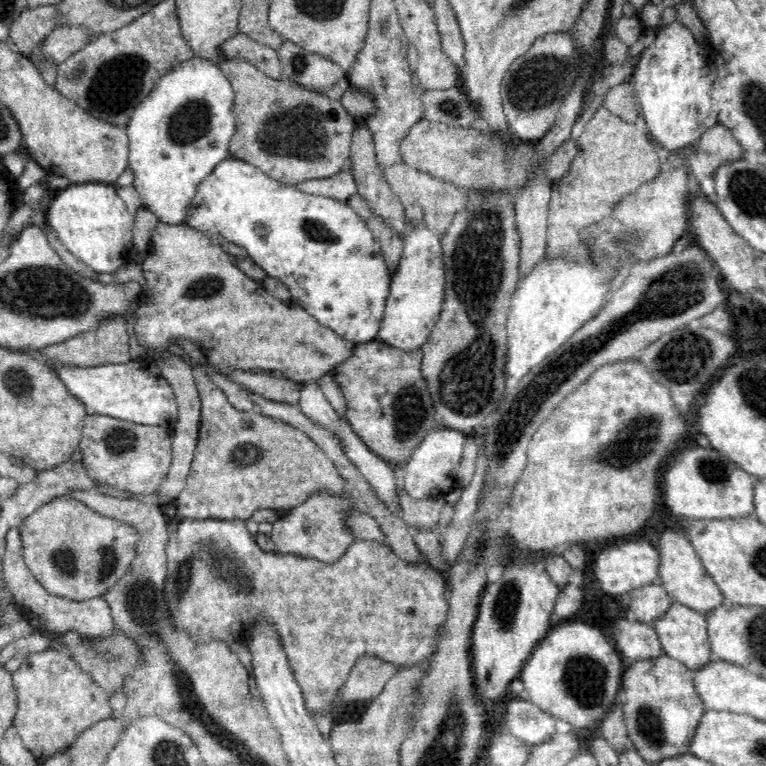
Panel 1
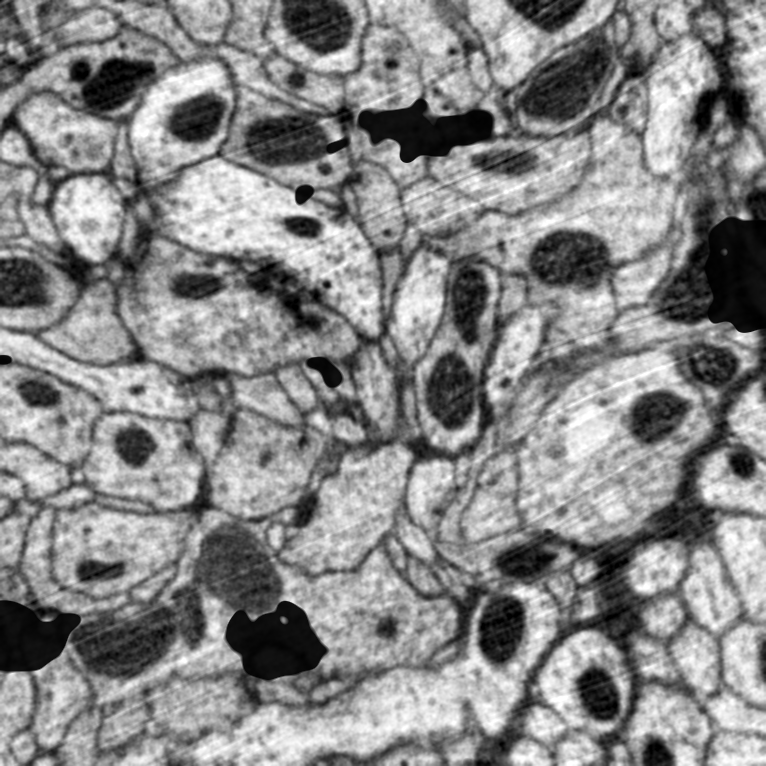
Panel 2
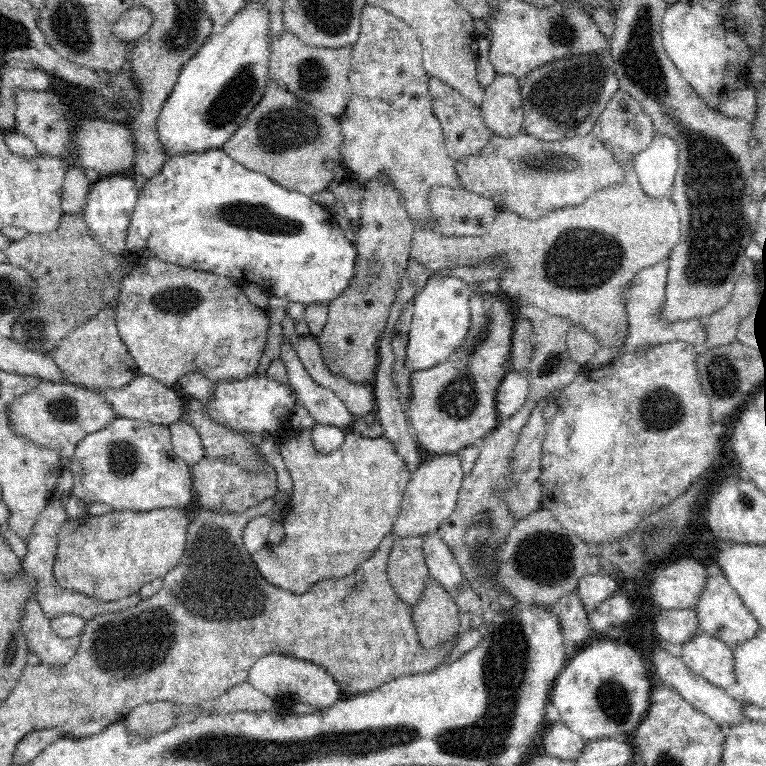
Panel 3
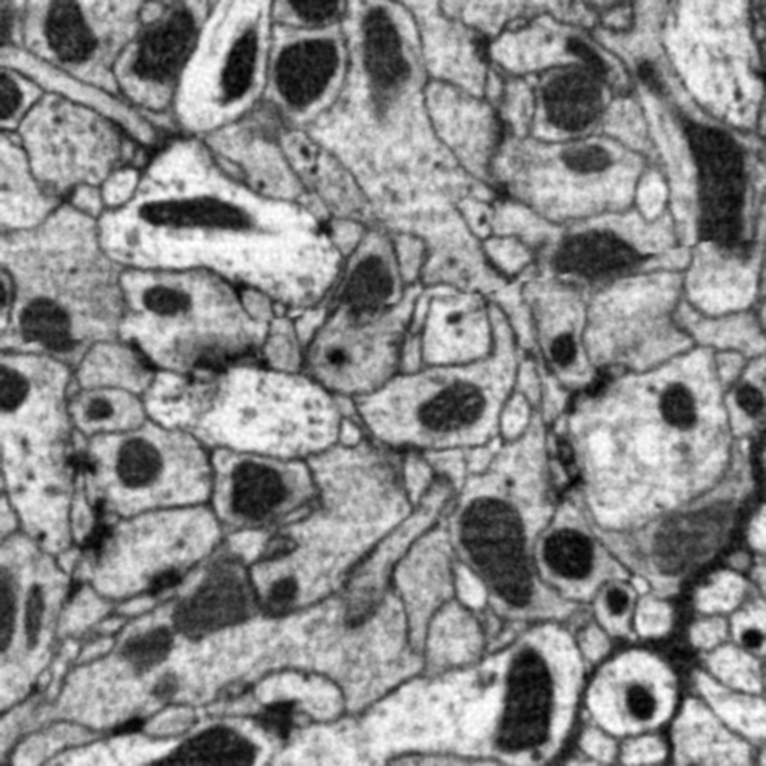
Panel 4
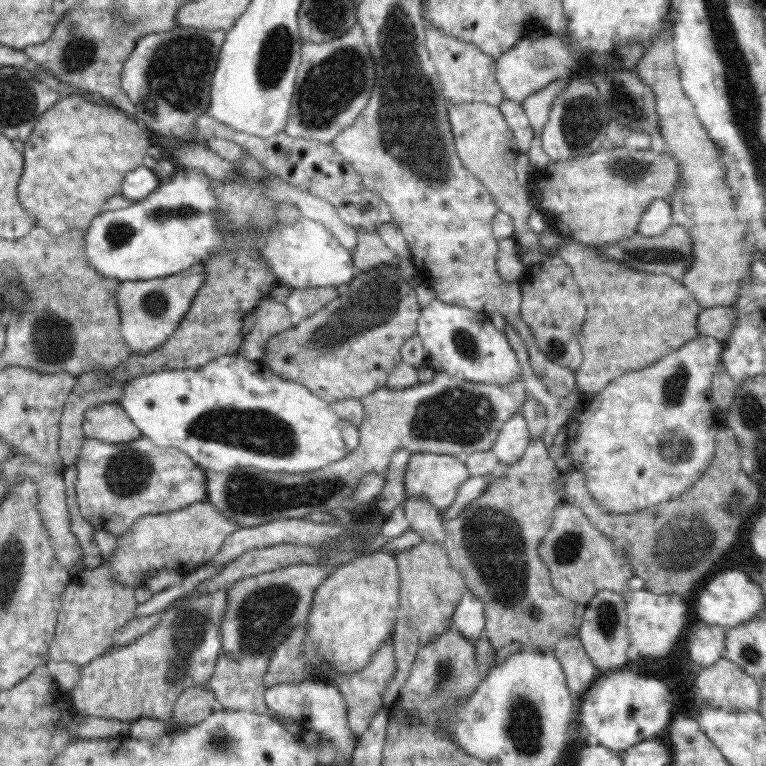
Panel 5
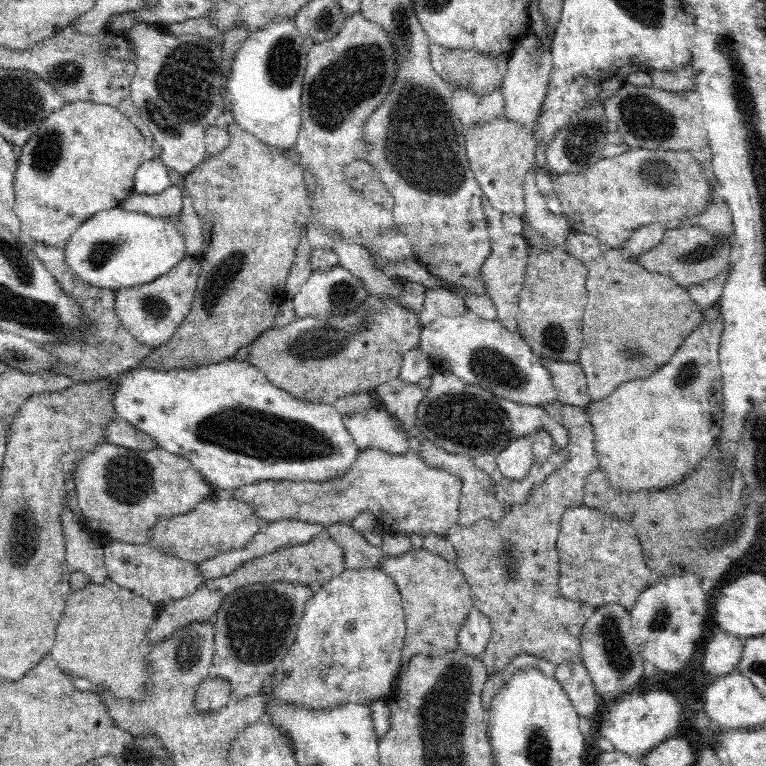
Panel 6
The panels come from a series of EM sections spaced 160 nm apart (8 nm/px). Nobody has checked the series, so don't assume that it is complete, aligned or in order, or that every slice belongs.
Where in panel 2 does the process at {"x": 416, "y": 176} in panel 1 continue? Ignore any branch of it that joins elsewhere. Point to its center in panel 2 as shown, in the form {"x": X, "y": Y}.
{"x": 439, "y": 212}

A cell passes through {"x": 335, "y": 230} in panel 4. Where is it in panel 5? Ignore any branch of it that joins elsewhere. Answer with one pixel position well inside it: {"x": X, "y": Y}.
{"x": 371, "y": 251}

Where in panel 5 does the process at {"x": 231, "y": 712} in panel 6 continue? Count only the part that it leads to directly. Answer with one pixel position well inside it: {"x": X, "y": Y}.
{"x": 142, "y": 680}

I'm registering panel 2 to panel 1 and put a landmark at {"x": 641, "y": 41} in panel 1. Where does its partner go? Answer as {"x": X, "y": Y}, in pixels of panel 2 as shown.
{"x": 644, "y": 30}

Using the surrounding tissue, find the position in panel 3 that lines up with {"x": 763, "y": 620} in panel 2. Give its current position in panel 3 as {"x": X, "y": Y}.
{"x": 762, "y": 617}

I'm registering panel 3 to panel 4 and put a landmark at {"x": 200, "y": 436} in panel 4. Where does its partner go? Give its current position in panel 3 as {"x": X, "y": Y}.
{"x": 185, "y": 438}

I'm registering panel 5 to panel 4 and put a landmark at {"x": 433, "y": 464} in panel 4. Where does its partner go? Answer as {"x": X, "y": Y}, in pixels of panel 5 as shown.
{"x": 428, "y": 468}

